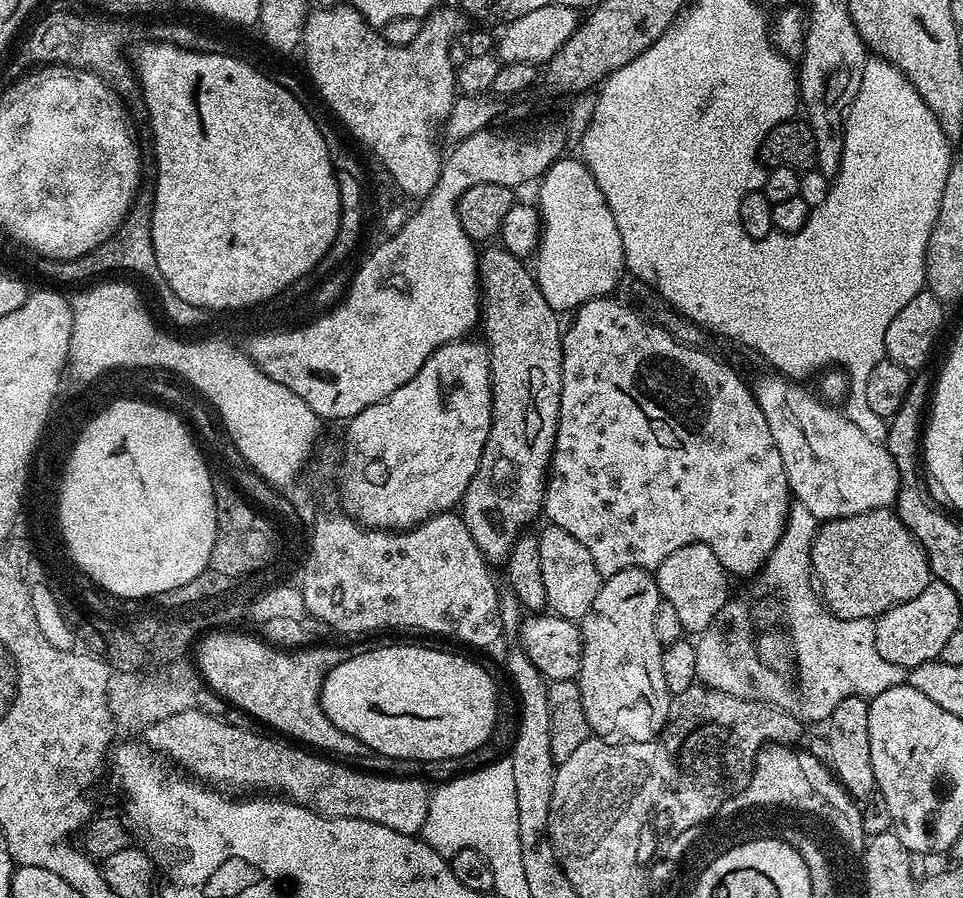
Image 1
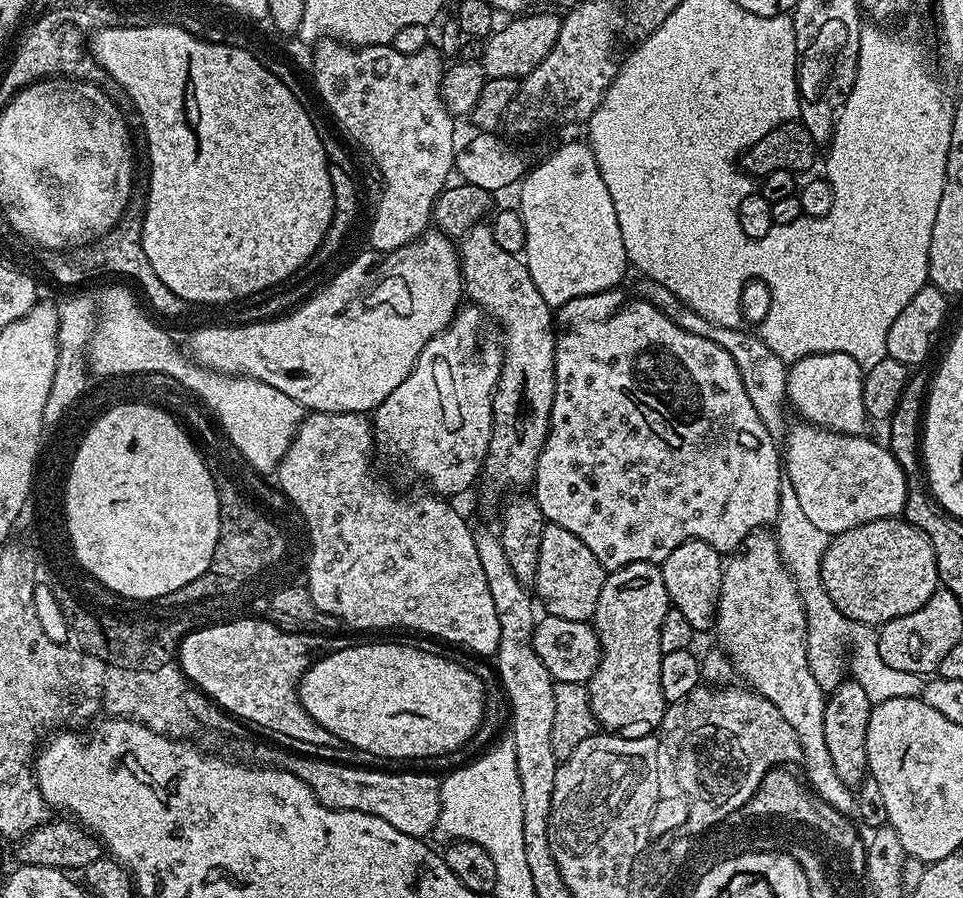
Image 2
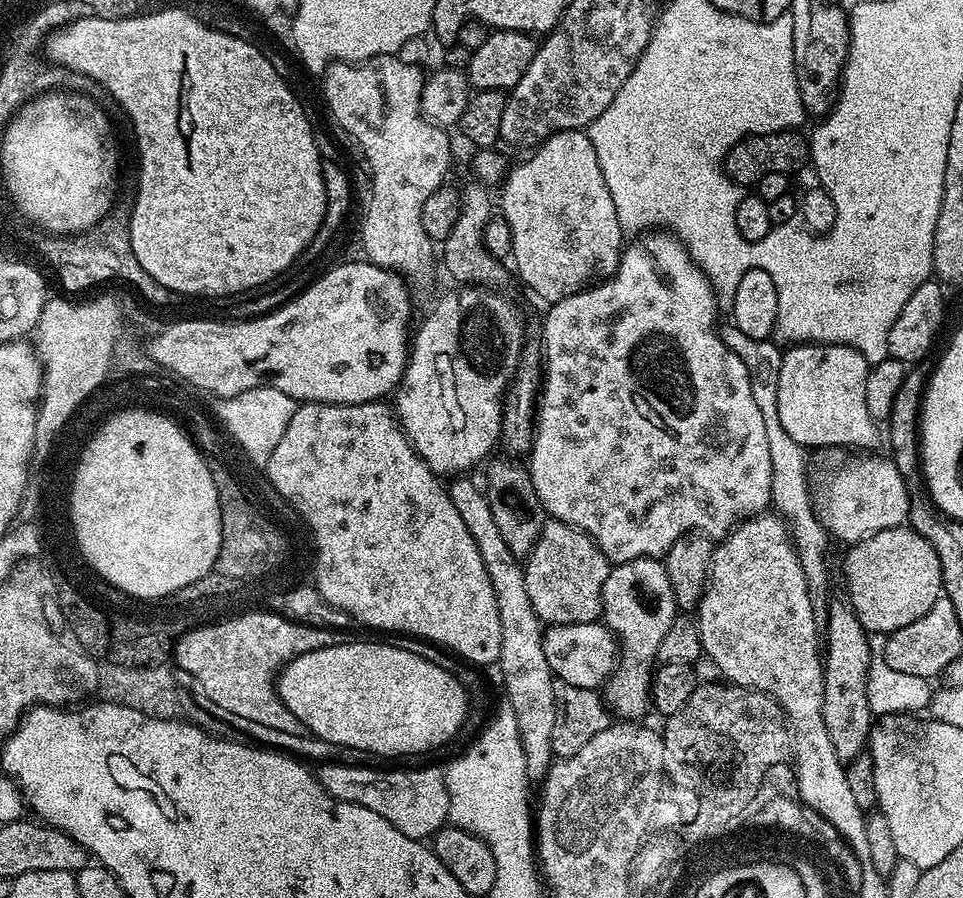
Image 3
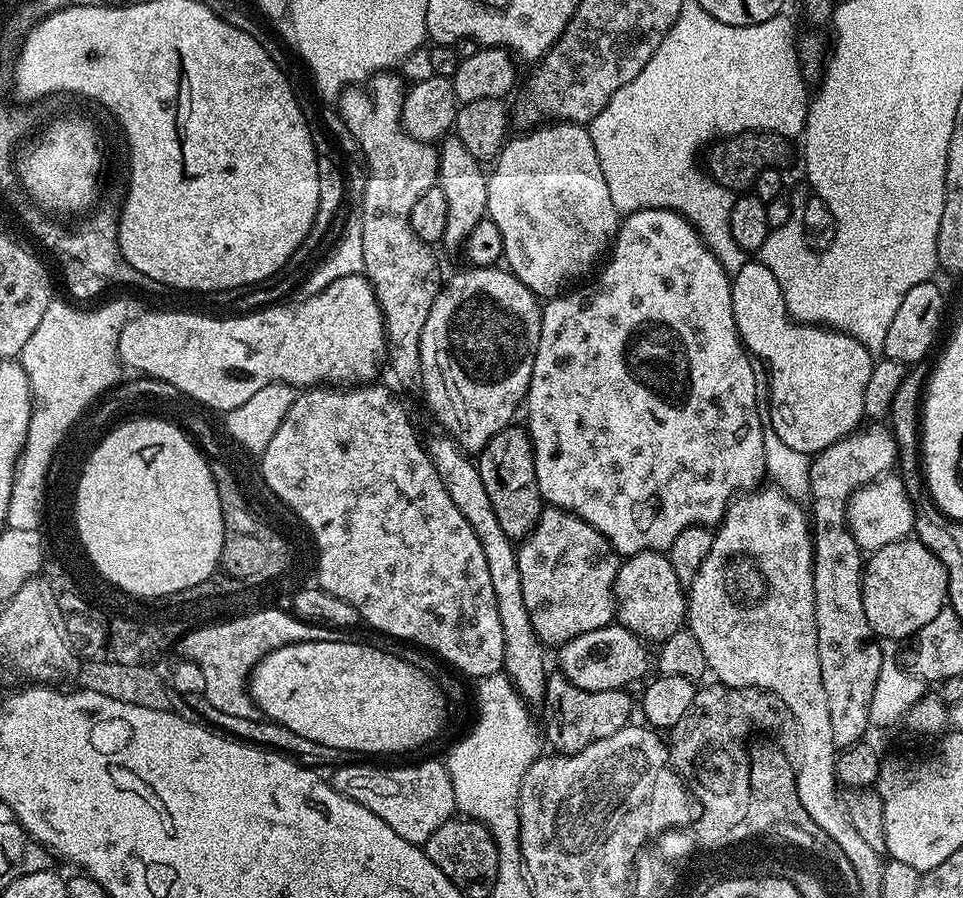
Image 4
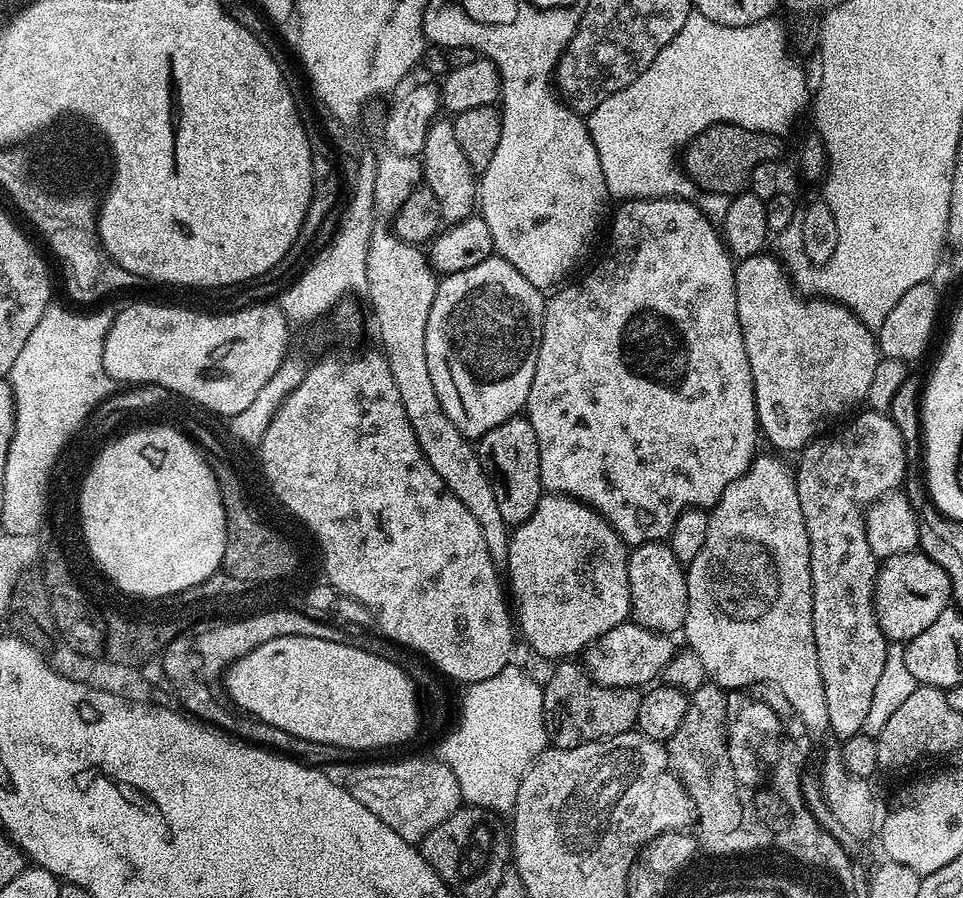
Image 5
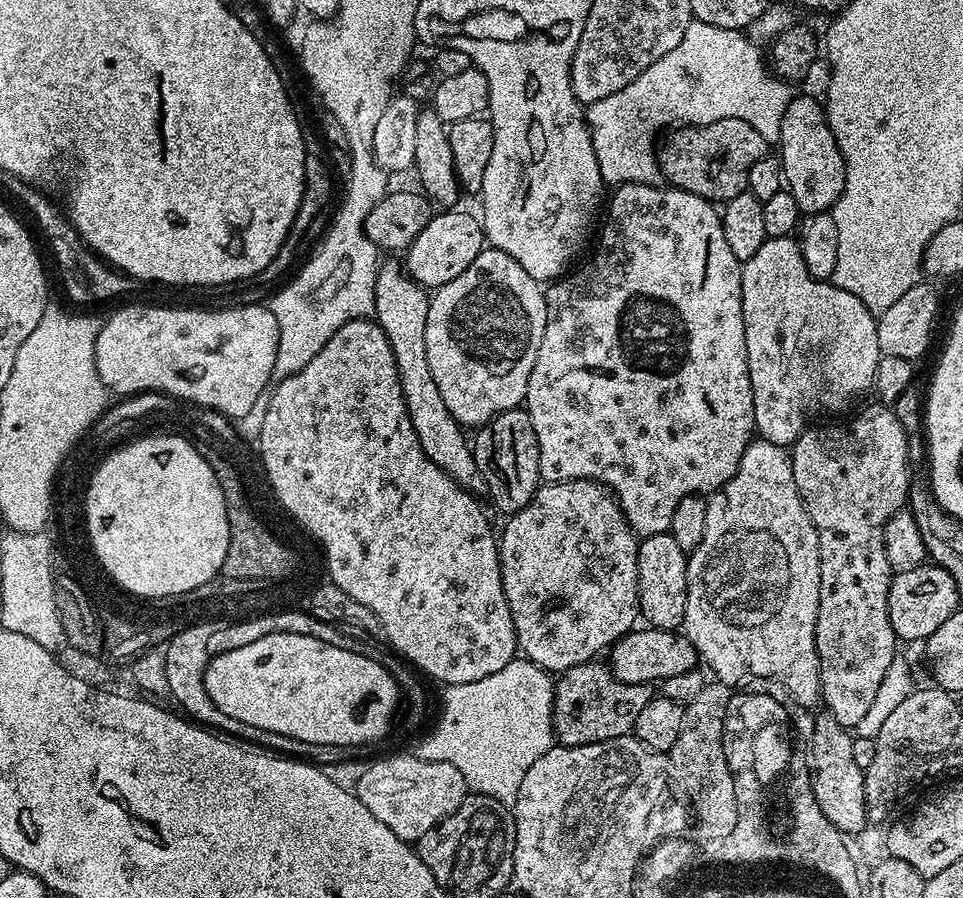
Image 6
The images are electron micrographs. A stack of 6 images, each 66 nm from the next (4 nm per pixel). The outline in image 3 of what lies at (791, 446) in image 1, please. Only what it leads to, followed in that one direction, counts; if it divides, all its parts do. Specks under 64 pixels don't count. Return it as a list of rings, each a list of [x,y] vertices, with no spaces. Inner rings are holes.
[[[829,448],[826,456],[828,461],[824,464],[824,473],[820,481],[815,481],[812,506],[820,523],[824,525],[829,537],[845,540],[845,545],[851,546],[860,540],[870,538],[882,530],[901,527],[908,519],[908,487],[904,484],[904,476],[896,468],[891,458],[884,460],[880,454],[854,454],[847,460],[845,449]]]

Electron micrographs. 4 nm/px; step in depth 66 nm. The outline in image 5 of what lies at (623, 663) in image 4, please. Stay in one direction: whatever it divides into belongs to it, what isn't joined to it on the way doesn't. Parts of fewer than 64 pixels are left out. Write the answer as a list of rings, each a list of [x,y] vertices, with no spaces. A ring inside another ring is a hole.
[[[625,622],[614,626],[614,630],[606,630],[602,638],[584,649],[582,667],[594,682],[602,686],[639,689],[640,684],[651,685],[659,677],[660,671],[668,665],[670,658],[676,656],[678,645],[672,640],[675,639],[671,635],[651,632],[635,622]]]

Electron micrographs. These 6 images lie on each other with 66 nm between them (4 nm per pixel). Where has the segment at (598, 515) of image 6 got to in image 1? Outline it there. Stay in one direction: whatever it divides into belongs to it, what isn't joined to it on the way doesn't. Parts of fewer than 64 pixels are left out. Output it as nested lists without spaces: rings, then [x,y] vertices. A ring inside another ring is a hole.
[[[551,522],[538,532],[540,553],[542,554],[542,583],[546,585],[547,611],[554,616],[577,622],[594,606],[594,598],[598,598],[602,578],[598,574],[598,566],[594,566],[594,558],[590,558],[590,550],[578,542],[578,538],[566,534]]]

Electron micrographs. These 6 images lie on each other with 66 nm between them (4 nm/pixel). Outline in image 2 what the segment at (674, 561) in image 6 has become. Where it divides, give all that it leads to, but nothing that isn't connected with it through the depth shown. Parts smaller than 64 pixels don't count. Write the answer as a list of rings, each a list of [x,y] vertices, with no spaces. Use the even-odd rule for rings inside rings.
[[[634,562],[605,575],[602,594],[598,594],[598,606],[591,618],[596,636],[600,639],[600,661],[586,685],[592,713],[597,725],[605,733],[638,738],[651,736],[659,729],[666,707],[660,681],[660,635],[662,618],[666,618],[669,607],[666,582],[662,582],[662,574],[657,565]]]

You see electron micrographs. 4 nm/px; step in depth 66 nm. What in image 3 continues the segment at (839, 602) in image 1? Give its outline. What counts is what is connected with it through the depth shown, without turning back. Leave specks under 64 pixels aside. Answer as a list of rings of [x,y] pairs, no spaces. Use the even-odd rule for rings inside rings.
[[[911,526],[882,530],[851,545],[847,551],[844,556],[844,588],[848,591],[846,600],[852,605],[860,625],[869,634],[891,634],[894,630],[902,630],[902,626],[910,626],[910,622],[922,618],[922,614],[926,614],[926,610],[930,610],[930,606],[934,606],[943,593],[944,579],[938,554],[932,543],[922,538],[922,534],[915,532]]]

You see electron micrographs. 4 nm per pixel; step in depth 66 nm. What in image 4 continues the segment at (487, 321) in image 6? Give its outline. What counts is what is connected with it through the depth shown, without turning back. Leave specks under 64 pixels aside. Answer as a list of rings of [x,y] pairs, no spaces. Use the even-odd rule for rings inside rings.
[[[475,266],[465,267],[465,272],[460,272],[452,281],[445,283],[441,287],[439,294],[434,298],[434,306],[430,306],[430,318],[426,318],[426,327],[422,329],[422,374],[420,375],[420,388],[424,392],[424,400],[428,403],[428,408],[432,411],[432,416],[441,424],[443,431],[452,439],[460,443],[461,448],[469,454],[479,454],[486,446],[486,442],[490,442],[490,438],[494,438],[494,434],[498,434],[504,428],[509,427],[513,423],[512,420],[516,416],[516,411],[521,411],[522,405],[525,403],[528,395],[528,387],[530,386],[530,378],[534,370],[534,358],[538,350],[538,338],[542,330],[542,304],[538,297],[523,284],[516,275],[507,267],[493,266],[490,268],[477,268]]]

